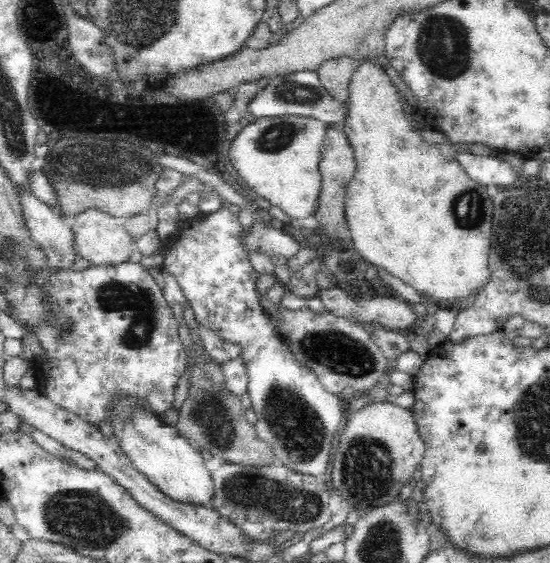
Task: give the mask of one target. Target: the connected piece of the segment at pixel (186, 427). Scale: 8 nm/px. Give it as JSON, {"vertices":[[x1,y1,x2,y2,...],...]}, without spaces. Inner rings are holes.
{"vertices":[[191,342,189,360,187,357,186,354,185,368,187,367,187,372,189,372,189,388,183,406,179,410,179,422,176,426,179,434,189,440,195,448,201,450,207,457,219,456,225,462,255,466,275,462,273,451,267,446,267,443,259,439,256,430,246,420,246,409,243,408,240,397,229,390,222,369,223,362,215,361,215,358,209,355,205,349,205,343,203,346,195,347,195,344]]}

